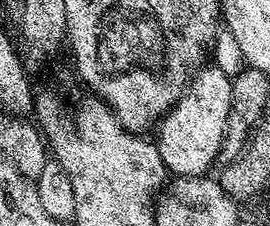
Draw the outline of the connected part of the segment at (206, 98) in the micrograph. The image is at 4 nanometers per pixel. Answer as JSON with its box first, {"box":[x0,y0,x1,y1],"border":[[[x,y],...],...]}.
{"box":[155,67,233,177],"border":[[[211,67],[202,68],[196,79],[188,86],[182,98],[162,118],[155,144],[161,153],[162,163],[170,174],[177,177],[202,175],[209,171],[211,163],[218,155],[223,143],[225,125],[233,108],[233,85],[224,71]]]}

